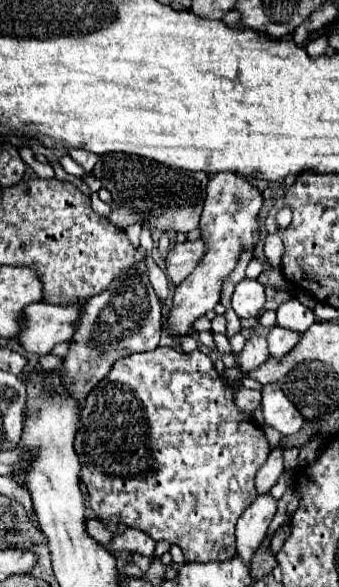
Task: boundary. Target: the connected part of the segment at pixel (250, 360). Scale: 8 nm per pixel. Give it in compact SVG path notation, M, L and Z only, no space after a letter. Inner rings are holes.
M249 336L245 342L243 352L239 354L239 366L245 372L255 370L259 364L263 364L269 358L269 348L267 348L267 338L263 336Z

